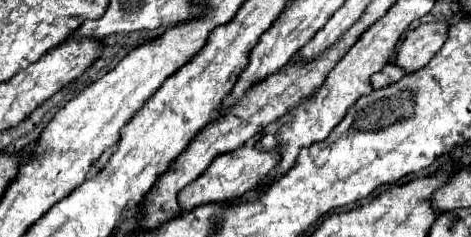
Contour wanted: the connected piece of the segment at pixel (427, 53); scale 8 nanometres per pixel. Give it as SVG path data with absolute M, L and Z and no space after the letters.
M431 22L407 32L407 38L397 48L395 64L403 68L407 74L421 70L443 46L447 26L449 26L447 22Z

